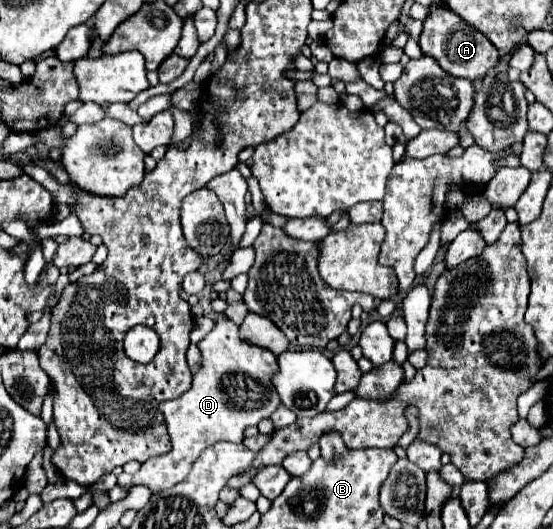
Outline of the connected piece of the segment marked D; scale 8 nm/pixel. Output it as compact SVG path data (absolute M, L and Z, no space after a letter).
M231 319L215 321L213 329L199 341L197 347L201 351L201 365L193 373L191 389L173 401L163 401L159 407L165 415L173 443L171 453L145 461L135 475L121 473L121 489L129 491L135 485L145 485L157 493L181 483L205 447L211 447L217 441L241 443L247 427L257 425L281 405L271 383L271 377L277 371L275 355L263 347L245 343L239 337L239 327Z

